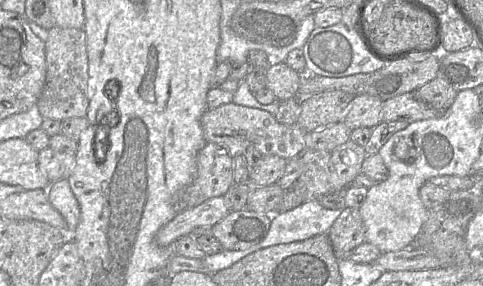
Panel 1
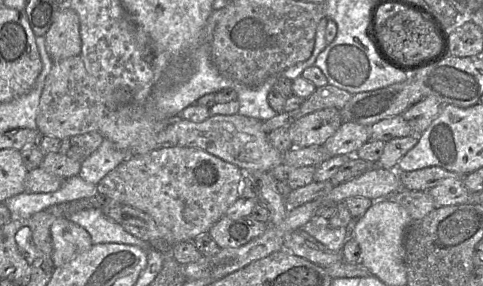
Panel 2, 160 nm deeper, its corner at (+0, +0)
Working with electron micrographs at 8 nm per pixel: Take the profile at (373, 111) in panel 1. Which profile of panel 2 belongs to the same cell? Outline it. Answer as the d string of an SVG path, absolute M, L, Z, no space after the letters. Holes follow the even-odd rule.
M343 122L336 133L324 144L330 157L354 156L370 139L370 127L352 122Z

